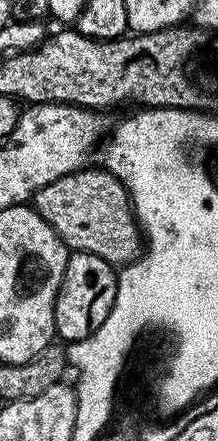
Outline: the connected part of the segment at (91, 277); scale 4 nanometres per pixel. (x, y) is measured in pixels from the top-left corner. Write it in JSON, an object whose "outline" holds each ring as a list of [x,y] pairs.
{"outline":[[[80,250],[68,253],[65,264],[65,276],[61,280],[61,288],[55,301],[55,333],[64,343],[70,344],[85,340],[109,316],[113,308],[113,300],[117,296],[119,276],[116,267],[101,256],[93,256],[93,252]]]}

